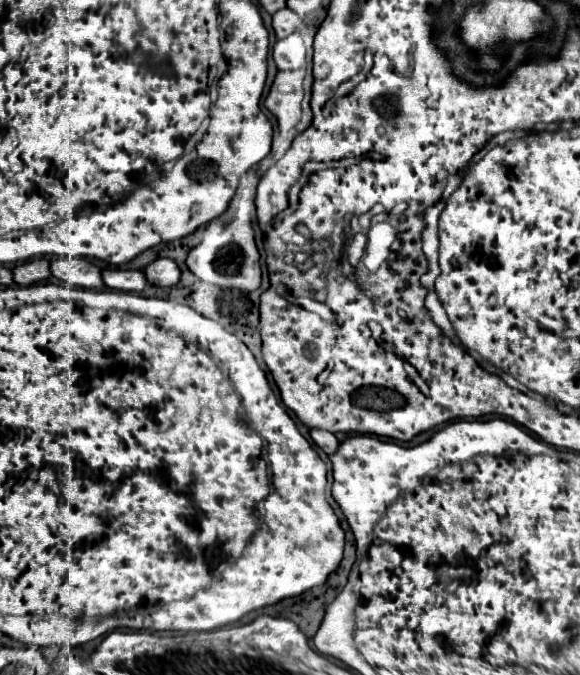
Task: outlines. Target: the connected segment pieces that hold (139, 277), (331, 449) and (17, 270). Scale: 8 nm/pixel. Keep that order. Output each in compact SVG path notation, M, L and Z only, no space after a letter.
M104 269L102 271L104 283L110 289L128 291L128 293L140 293L148 287L148 279L144 271L132 271L132 269Z
M312 429L312 431L310 431L310 435L312 435L314 443L316 443L316 445L318 445L322 451L326 451L328 455L332 455L332 453L336 453L336 451L338 451L338 445L340 445L340 441L336 439L336 435L334 435L334 433Z
M34 259L24 265L14 267L14 281L18 285L34 285L40 281L50 281L50 261L48 259Z

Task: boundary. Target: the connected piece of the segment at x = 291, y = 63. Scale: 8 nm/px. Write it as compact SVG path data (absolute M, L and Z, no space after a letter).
M290 35L286 39L280 39L274 45L274 61L280 71L284 69L300 69L304 67L306 59L306 47L300 35Z

